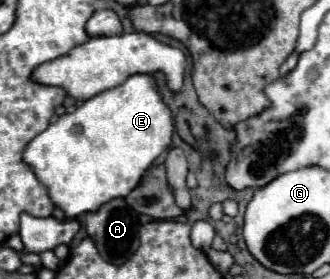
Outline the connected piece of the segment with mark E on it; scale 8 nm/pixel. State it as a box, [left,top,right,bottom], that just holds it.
[24,74,174,218]

